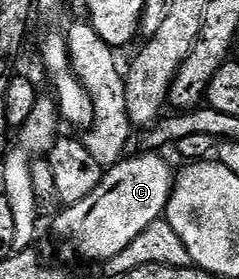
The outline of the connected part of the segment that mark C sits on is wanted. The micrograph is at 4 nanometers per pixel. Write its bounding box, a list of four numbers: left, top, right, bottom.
[53,152,174,262]

